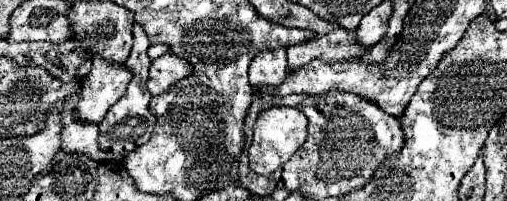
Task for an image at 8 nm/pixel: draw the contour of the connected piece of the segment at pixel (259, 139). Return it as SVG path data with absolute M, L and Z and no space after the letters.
M283 107L263 109L253 127L253 143L249 147L251 169L255 173L273 173L303 145L305 137L307 137L307 117L299 109L287 107L287 113Z

